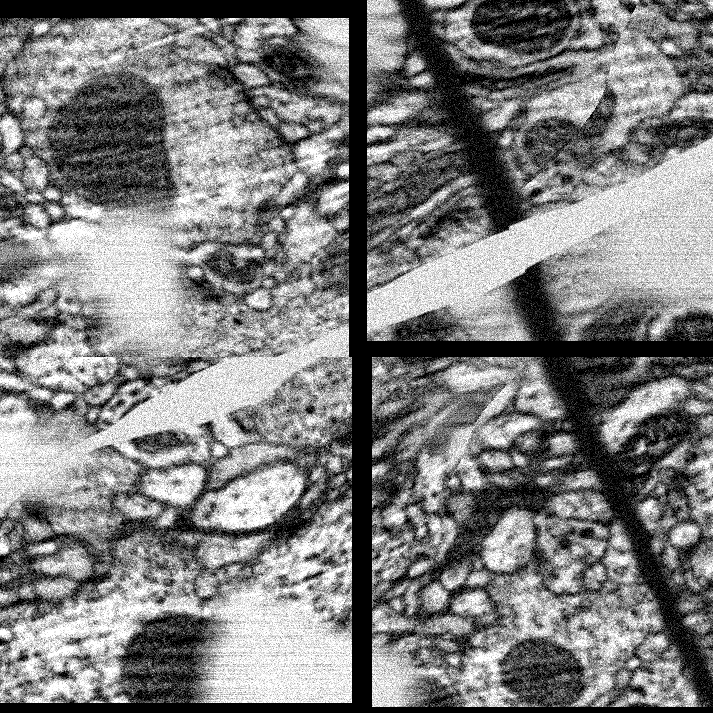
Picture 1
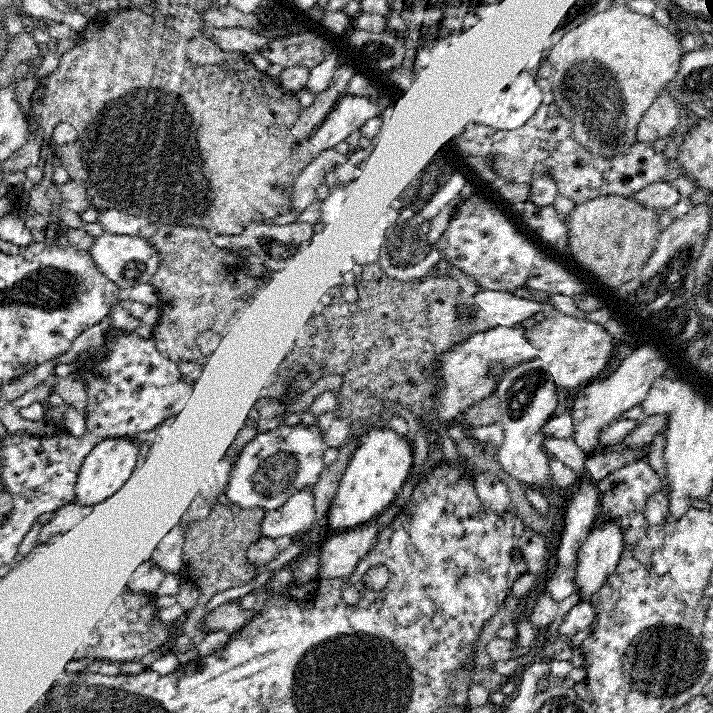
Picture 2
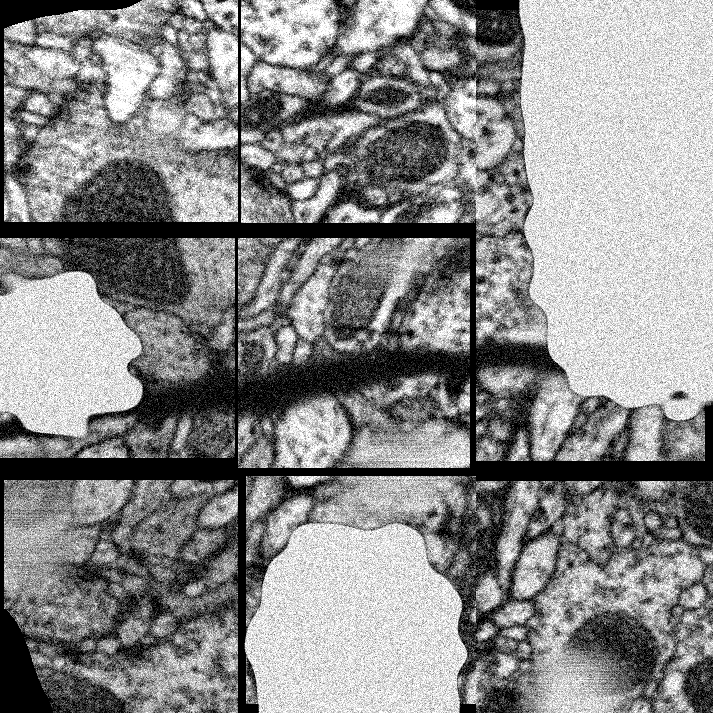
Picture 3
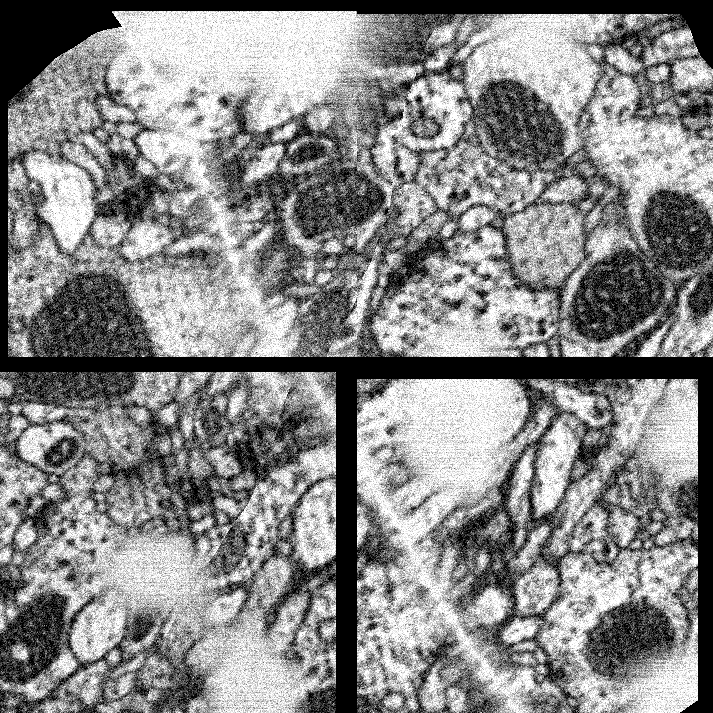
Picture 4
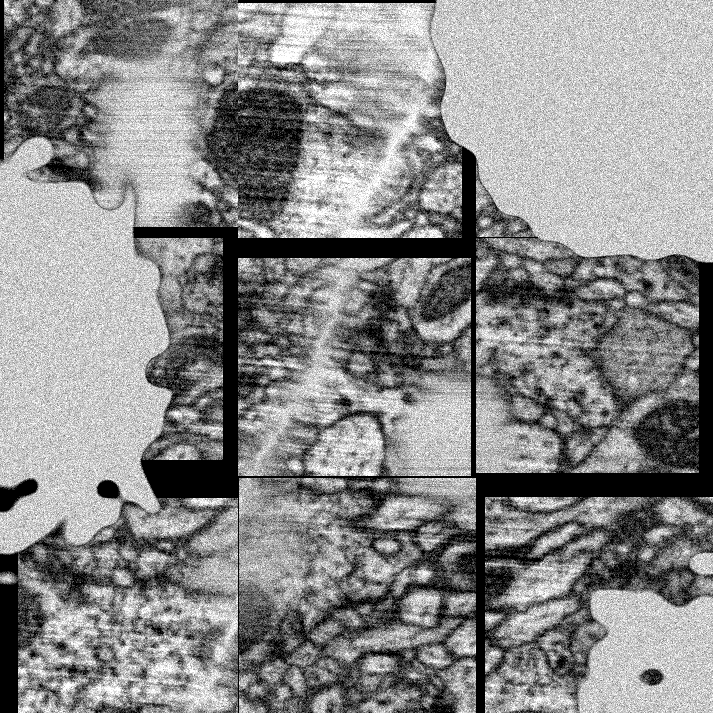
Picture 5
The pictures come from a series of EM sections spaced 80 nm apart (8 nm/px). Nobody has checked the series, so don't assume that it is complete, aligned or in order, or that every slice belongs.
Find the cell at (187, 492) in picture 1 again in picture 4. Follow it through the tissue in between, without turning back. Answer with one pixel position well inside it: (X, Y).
(224, 611)

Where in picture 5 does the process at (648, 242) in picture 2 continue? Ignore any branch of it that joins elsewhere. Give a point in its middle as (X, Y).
(642, 355)

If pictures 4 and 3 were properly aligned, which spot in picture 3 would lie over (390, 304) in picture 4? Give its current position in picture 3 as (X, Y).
(414, 318)

